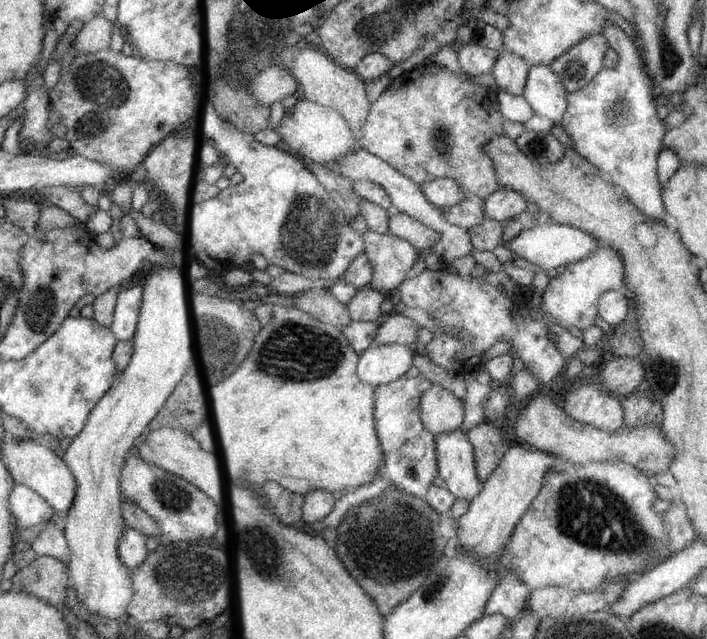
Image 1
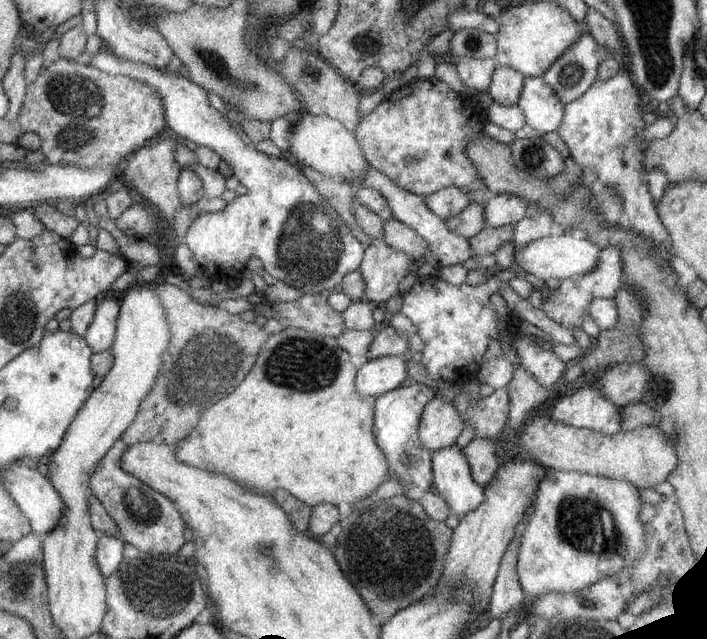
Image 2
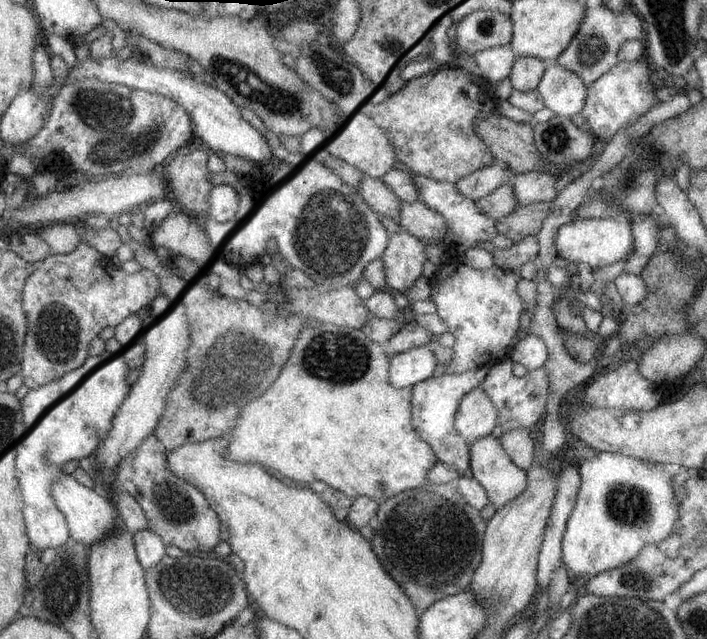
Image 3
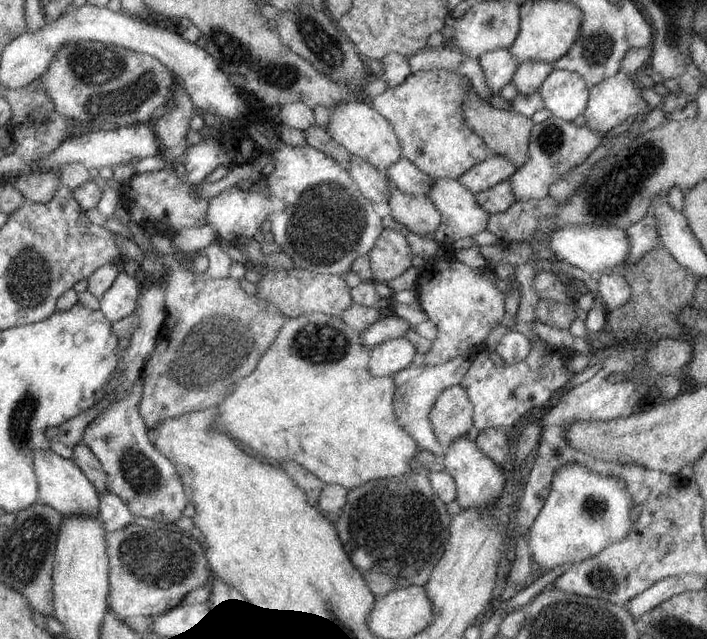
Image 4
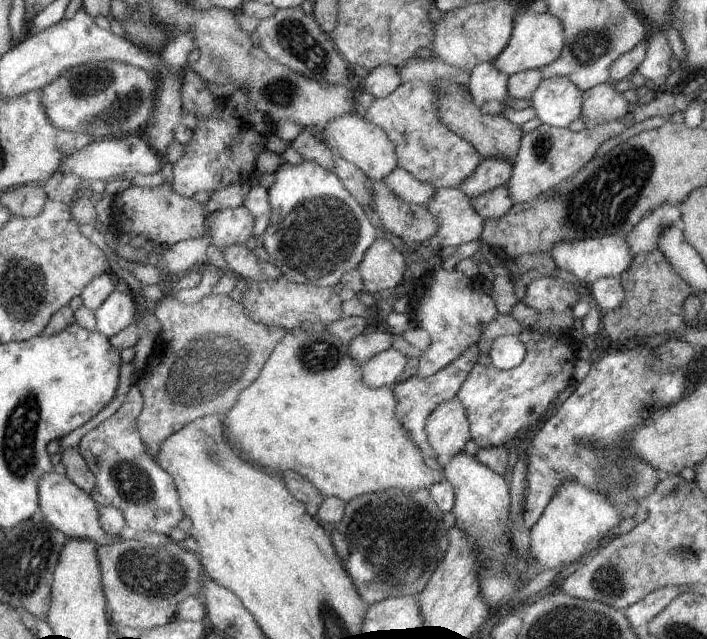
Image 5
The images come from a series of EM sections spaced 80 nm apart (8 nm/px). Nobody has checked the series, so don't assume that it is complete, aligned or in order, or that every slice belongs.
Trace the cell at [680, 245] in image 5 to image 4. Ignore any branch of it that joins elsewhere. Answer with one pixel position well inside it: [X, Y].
[676, 233]

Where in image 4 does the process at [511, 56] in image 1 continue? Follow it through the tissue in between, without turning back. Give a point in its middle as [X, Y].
[530, 76]

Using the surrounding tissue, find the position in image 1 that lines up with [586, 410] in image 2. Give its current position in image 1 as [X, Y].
[591, 400]

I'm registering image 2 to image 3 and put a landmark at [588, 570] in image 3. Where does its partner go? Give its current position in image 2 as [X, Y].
[543, 587]

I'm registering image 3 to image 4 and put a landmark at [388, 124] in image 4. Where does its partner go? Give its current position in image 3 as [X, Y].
[387, 132]

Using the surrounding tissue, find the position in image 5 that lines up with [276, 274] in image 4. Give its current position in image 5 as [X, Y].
[270, 286]

